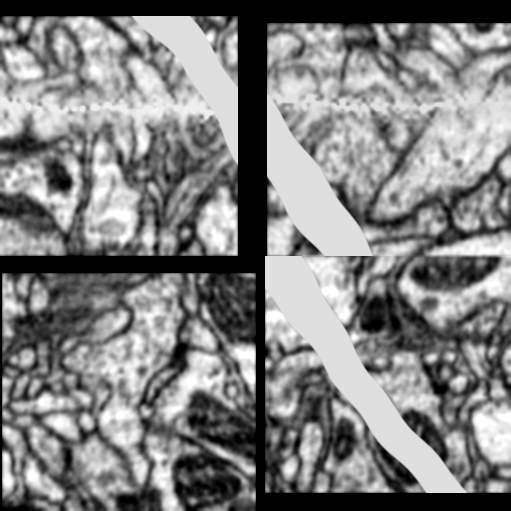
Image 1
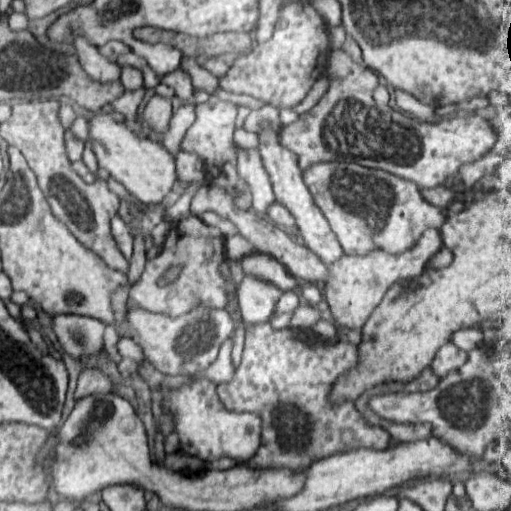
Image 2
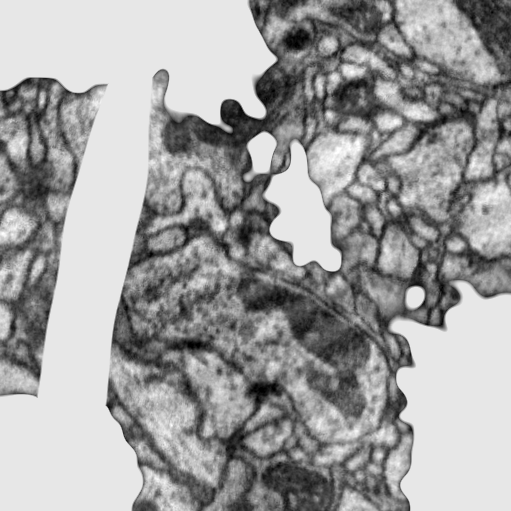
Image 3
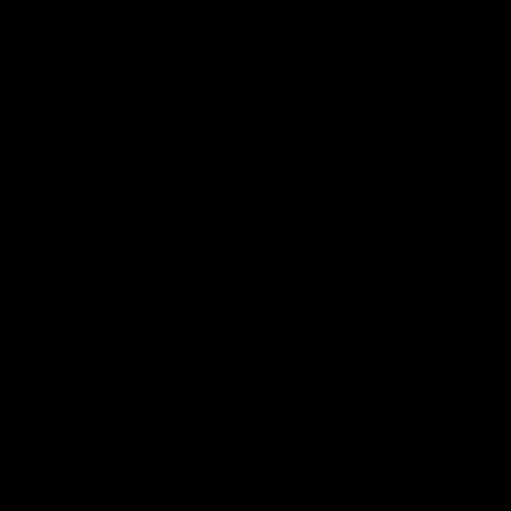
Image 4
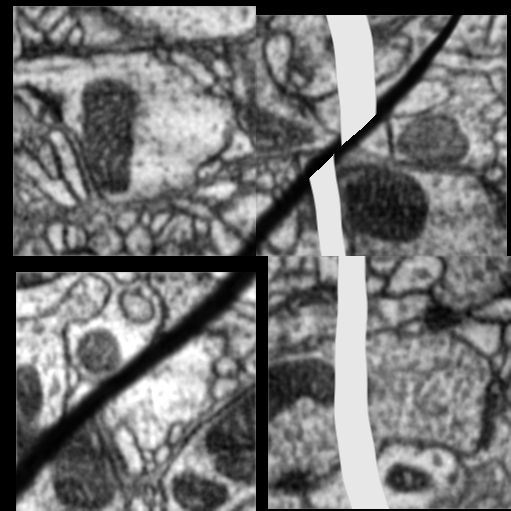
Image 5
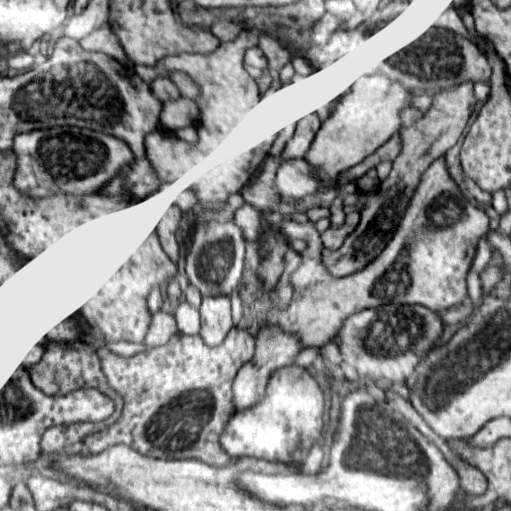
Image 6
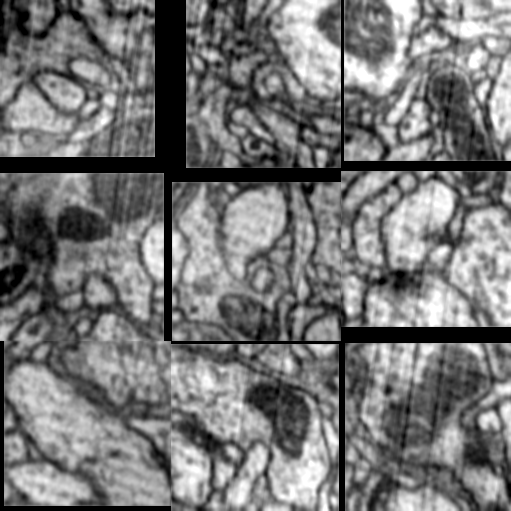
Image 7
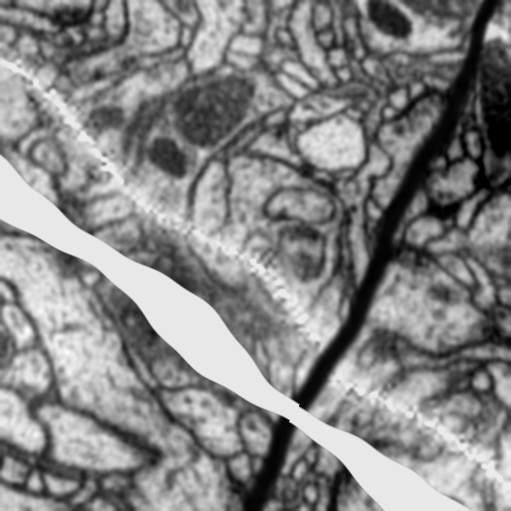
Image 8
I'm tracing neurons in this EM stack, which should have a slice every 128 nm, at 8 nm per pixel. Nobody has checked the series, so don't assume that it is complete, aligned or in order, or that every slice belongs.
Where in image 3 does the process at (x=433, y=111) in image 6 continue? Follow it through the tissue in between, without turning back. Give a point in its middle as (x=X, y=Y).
(x=433, y=170)

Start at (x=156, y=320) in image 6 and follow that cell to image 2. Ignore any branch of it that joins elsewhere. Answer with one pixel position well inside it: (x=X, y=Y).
(x=304, y=317)

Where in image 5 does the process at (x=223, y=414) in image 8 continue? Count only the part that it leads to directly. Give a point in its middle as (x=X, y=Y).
(x=397, y=491)

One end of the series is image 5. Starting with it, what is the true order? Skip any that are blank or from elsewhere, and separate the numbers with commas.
5, 3, 7, 8, 1, 2, 6

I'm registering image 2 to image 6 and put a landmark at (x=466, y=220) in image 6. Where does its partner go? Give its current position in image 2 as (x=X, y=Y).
(x=5, y=223)

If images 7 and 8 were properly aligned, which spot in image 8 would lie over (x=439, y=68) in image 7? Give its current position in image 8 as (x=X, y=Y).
(x=494, y=39)

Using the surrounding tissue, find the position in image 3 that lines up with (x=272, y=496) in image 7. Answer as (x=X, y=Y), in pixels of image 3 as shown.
(x=311, y=435)

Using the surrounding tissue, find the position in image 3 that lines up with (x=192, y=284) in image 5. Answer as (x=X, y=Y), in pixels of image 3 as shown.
(x=427, y=162)

